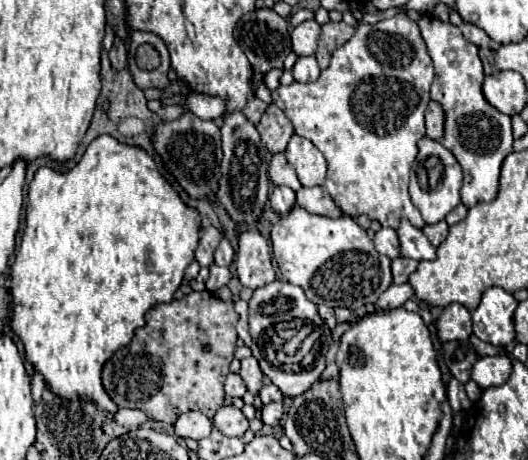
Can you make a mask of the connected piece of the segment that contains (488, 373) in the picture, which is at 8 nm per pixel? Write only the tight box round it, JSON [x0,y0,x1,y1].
[471,356,511,386]

